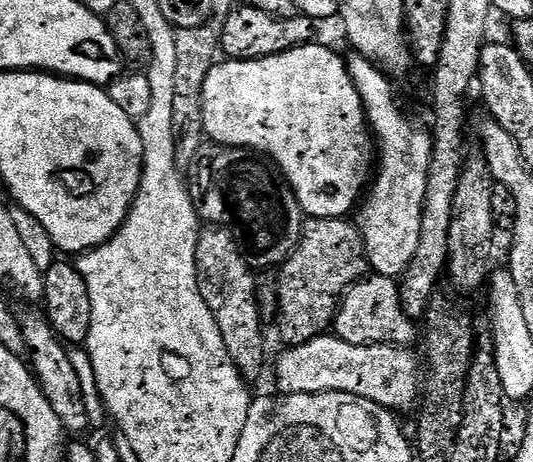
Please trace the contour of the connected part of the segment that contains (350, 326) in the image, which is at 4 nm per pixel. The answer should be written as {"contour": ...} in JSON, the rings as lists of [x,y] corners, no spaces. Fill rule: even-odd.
{"contour":[[[366,275],[341,298],[341,309],[331,325],[339,339],[352,344],[396,344],[409,346],[417,336],[418,325],[409,319],[403,292],[392,276]]]}

